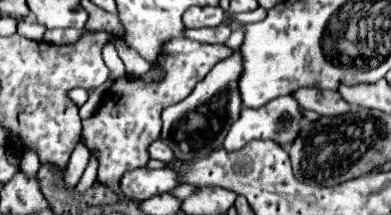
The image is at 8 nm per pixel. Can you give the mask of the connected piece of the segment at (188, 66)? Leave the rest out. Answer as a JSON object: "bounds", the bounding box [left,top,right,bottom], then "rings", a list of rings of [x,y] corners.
{"bounds":[81,39,233,197],"rings":[[[171,39],[171,43],[163,47],[163,55],[159,55],[159,63],[155,65],[155,69],[161,69],[165,73],[161,81],[145,83],[143,79],[133,75],[119,77],[103,95],[99,109],[83,121],[81,139],[85,147],[99,159],[97,181],[109,187],[117,197],[121,197],[121,175],[145,167],[149,161],[147,145],[151,145],[161,135],[161,111],[185,99],[193,91],[193,87],[213,69],[213,65],[223,61],[231,53],[233,51],[225,45],[205,45],[189,39]]]}

